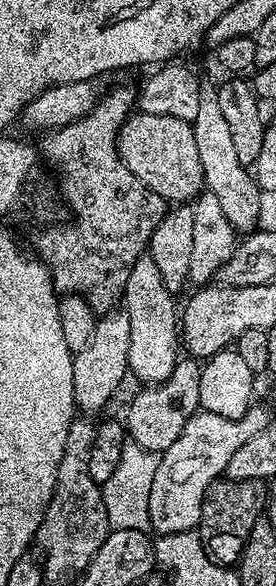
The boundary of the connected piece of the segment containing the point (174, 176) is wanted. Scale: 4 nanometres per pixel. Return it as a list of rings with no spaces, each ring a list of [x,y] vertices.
[[[133,113],[120,127],[116,148],[126,169],[169,204],[187,204],[205,190],[201,158],[198,157],[191,123],[178,117]]]

